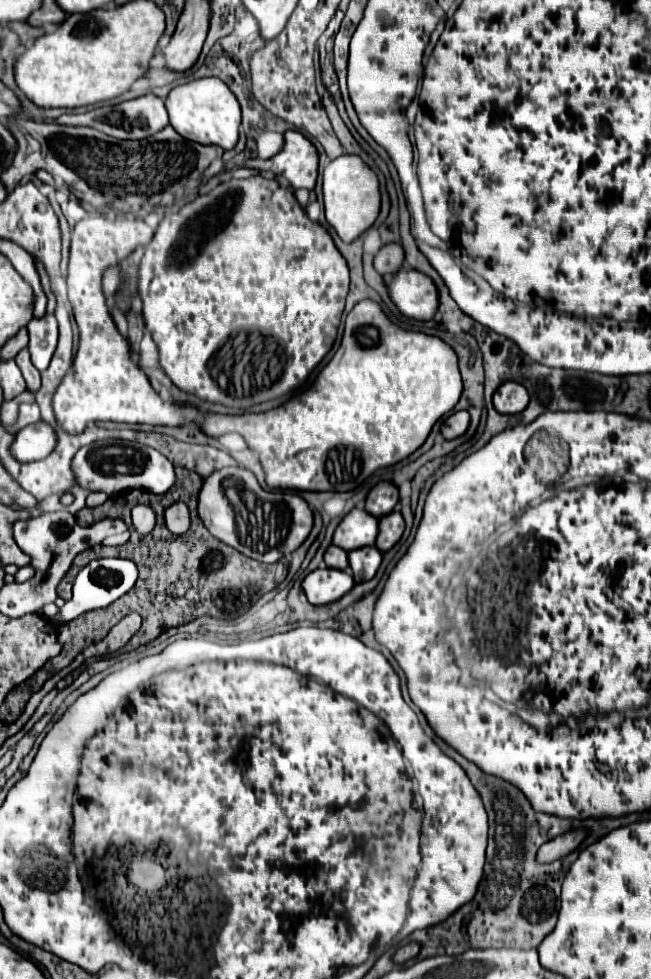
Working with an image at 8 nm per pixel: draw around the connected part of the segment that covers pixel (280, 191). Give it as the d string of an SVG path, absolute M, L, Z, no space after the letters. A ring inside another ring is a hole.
M256 175L250 179L230 179L226 183L220 183L208 195L200 195L192 203L186 203L178 213L166 215L162 219L152 241L146 245L144 257L140 261L138 295L142 299L142 317L144 317L146 329L150 331L158 347L160 367L166 371L170 381L178 389L190 395L196 395L202 401L218 403L230 409L250 409L254 405L278 399L290 393L292 389L296 389L298 385L302 385L306 377L312 373L312 369L332 349L336 331L340 325L340 315L344 311L344 299L348 295L348 265L346 265L346 259L336 249L328 231L308 219L306 211L298 205L292 191L280 187L276 179L264 179ZM226 343L228 343L228 351L220 351Z

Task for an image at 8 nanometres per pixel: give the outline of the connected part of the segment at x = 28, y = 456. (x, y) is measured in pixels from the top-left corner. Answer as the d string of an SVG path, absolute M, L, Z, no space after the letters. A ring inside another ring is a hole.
M38 421L16 433L14 443L10 445L10 455L18 463L32 463L48 457L54 445L56 445L56 435L52 427L46 425L44 421Z

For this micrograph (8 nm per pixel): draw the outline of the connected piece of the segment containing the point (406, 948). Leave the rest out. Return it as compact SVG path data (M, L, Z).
M410 941L410 943L402 945L402 947L396 951L394 961L396 961L396 963L404 963L406 959L414 959L414 957L418 955L418 951L420 951L420 943L418 943L418 941Z

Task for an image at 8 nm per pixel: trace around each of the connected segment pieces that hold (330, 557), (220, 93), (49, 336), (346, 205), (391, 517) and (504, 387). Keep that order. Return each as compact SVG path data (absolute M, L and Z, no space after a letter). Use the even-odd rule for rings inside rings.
M330 545L324 553L324 563L332 569L344 571L344 569L348 569L348 553L336 545Z
M204 77L174 87L166 97L166 109L170 115L170 125L190 141L200 145L218 145L222 149L232 149L238 143L240 105L226 83L216 77Z
M54 315L32 319L28 323L28 333L32 339L32 363L38 371L44 371L58 345L58 321Z
M340 155L326 165L324 207L326 207L326 221L334 227L334 231L344 243L352 243L376 221L380 211L378 177L368 165L364 165L364 161L358 155Z
M398 511L388 513L386 517L380 519L380 533L378 533L378 539L376 539L376 547L382 553L388 551L390 547L394 547L398 543L398 539L402 537L402 533L404 533L402 513L398 513Z
M516 381L502 383L494 393L494 407L498 413L508 413L508 415L520 413L522 409L526 409L528 401L530 401L528 389Z

